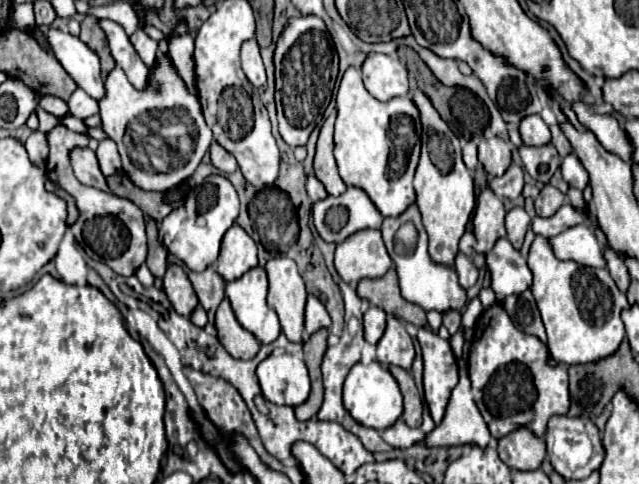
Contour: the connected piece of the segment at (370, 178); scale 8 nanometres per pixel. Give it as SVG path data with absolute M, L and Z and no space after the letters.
M349 68L341 80L339 92L337 92L337 122L335 122L335 160L339 166L339 174L343 178L343 182L347 186L355 186L361 188L369 194L369 198L373 200L373 204L379 208L379 212L383 216L399 216L403 214L413 202L415 202L415 190L413 190L413 172L415 168L407 168L407 172L401 178L389 178L387 174L387 160L389 160L389 138L387 138L387 128L391 122L393 114L411 114L415 110L415 118L419 118L419 110L415 108L415 102L409 96L401 96L401 98L393 98L389 102L379 102L375 100L363 80L361 80L361 72L357 68Z

